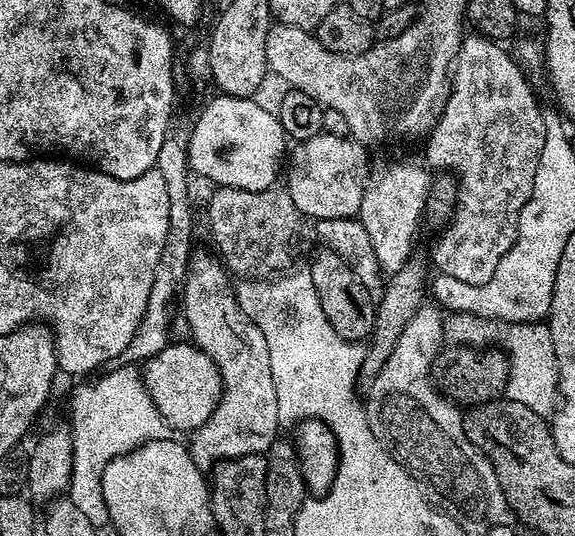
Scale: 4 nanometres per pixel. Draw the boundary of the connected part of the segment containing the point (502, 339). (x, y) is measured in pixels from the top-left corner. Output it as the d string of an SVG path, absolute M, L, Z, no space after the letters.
M452 313L446 318L445 333L457 345L487 347L498 343L505 350L511 365L509 397L531 407L543 418L550 418L554 414L559 397L559 372L555 363L553 339L546 324L509 325L505 321L490 321L488 317L474 317L472 313Z

